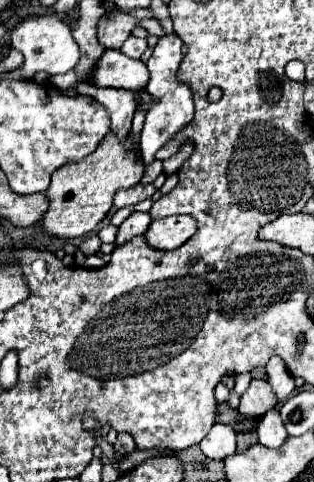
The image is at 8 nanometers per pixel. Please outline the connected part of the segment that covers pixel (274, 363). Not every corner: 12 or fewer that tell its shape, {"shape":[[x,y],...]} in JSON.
{"shape":[[280,357],[265,369],[278,402],[296,387],[294,377]]}

